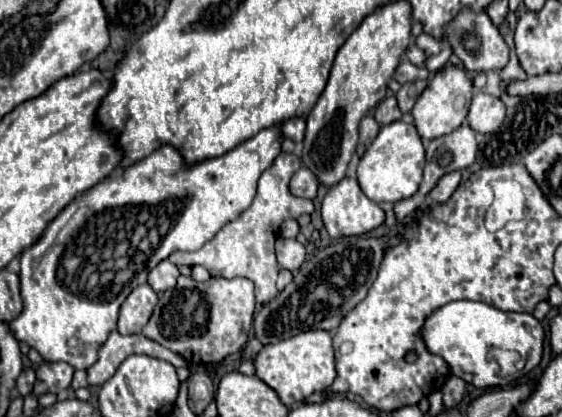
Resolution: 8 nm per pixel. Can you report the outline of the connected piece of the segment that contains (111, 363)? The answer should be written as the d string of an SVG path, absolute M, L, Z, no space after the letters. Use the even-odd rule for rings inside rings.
M113 331L107 341L99 347L99 359L93 367L87 369L87 381L89 385L103 385L107 379L113 377L115 369L123 363L123 359L127 359L133 353L143 353L149 357L157 357L157 359L165 359L175 367L185 367L185 359L173 351L169 351L167 347L147 339L145 335L137 333L137 335L121 335L117 331Z

